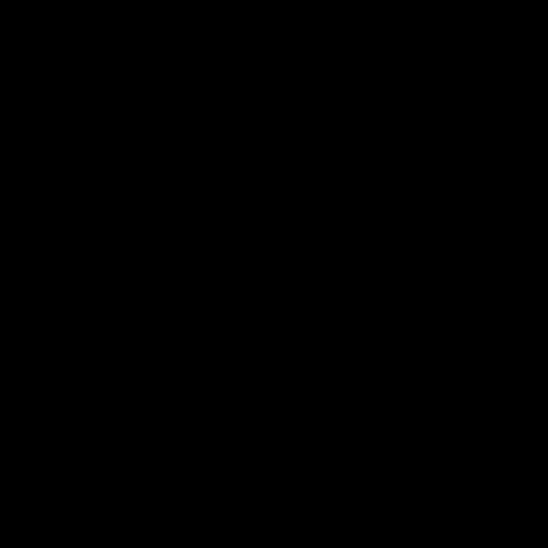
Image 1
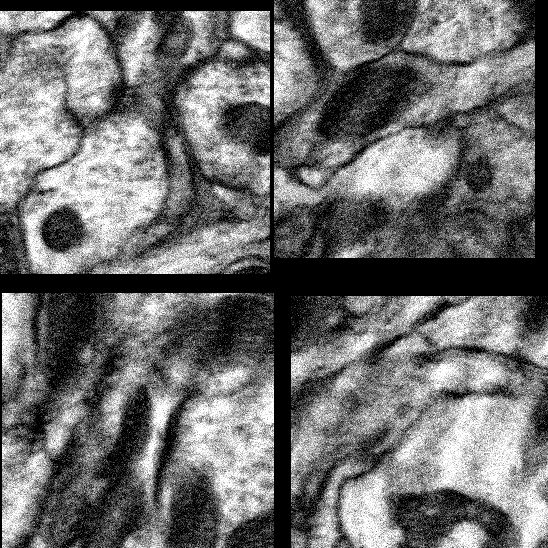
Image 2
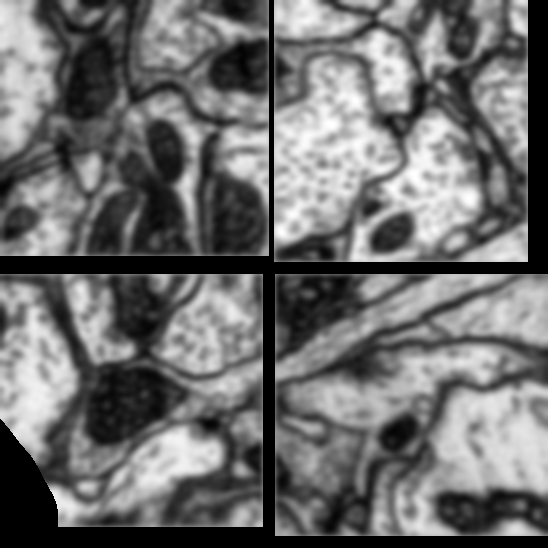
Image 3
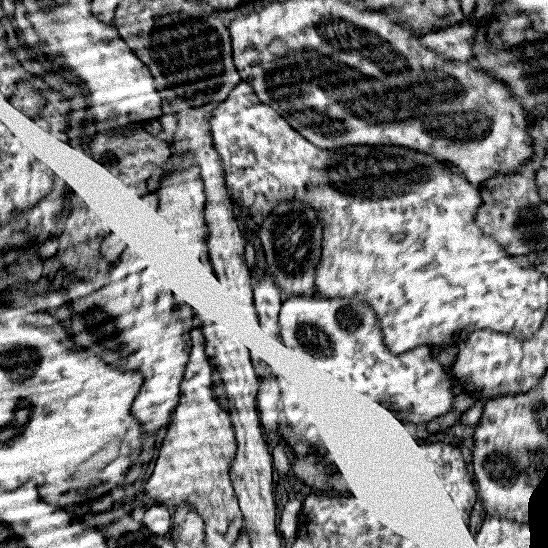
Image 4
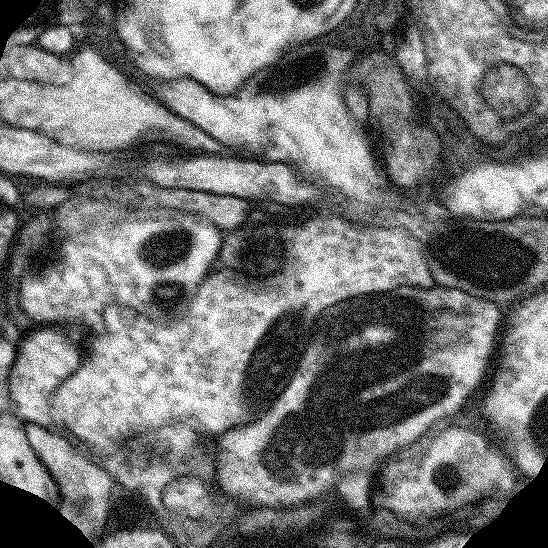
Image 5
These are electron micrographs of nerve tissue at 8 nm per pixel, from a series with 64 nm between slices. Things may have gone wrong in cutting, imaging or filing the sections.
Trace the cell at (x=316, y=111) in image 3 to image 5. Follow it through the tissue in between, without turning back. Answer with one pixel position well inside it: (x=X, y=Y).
(x=219, y=370)

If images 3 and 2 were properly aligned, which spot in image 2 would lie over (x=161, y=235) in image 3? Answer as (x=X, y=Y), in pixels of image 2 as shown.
(x=124, y=505)

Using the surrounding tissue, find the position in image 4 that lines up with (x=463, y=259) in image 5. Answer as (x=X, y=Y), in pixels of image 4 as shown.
(x=200, y=73)

